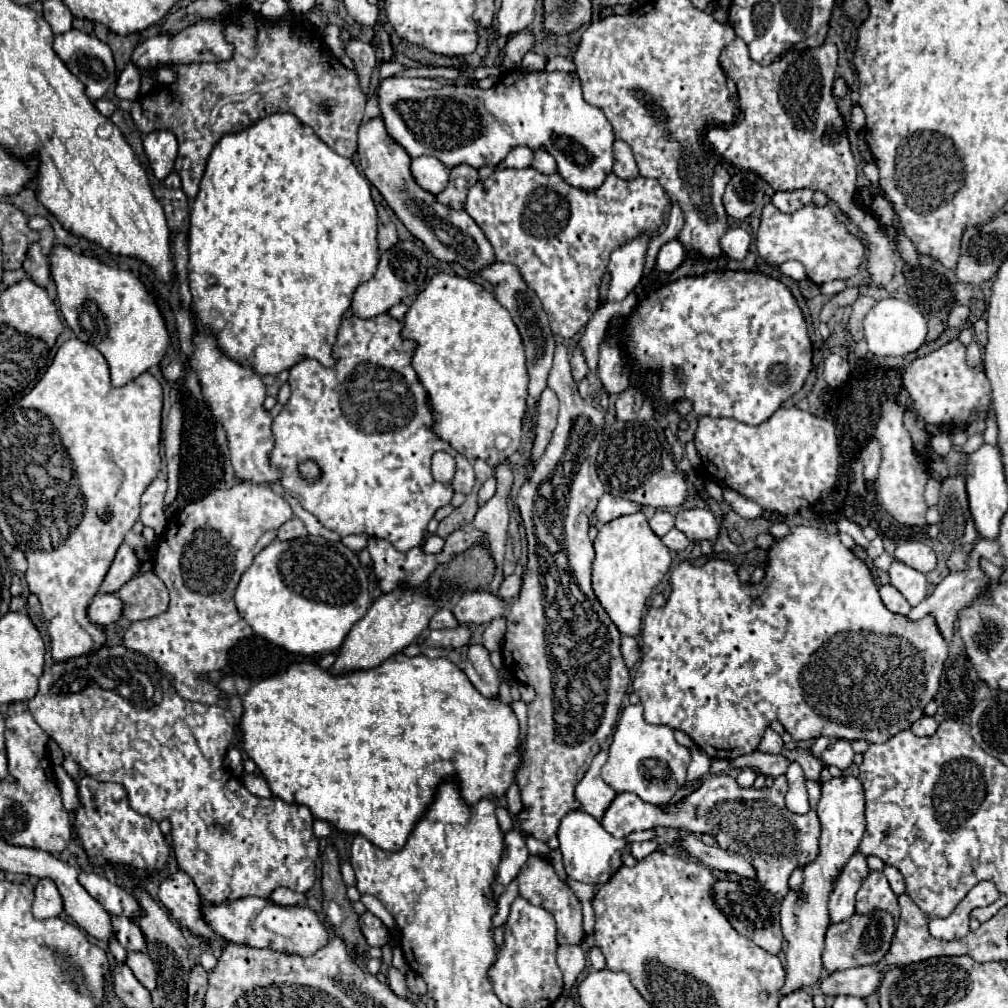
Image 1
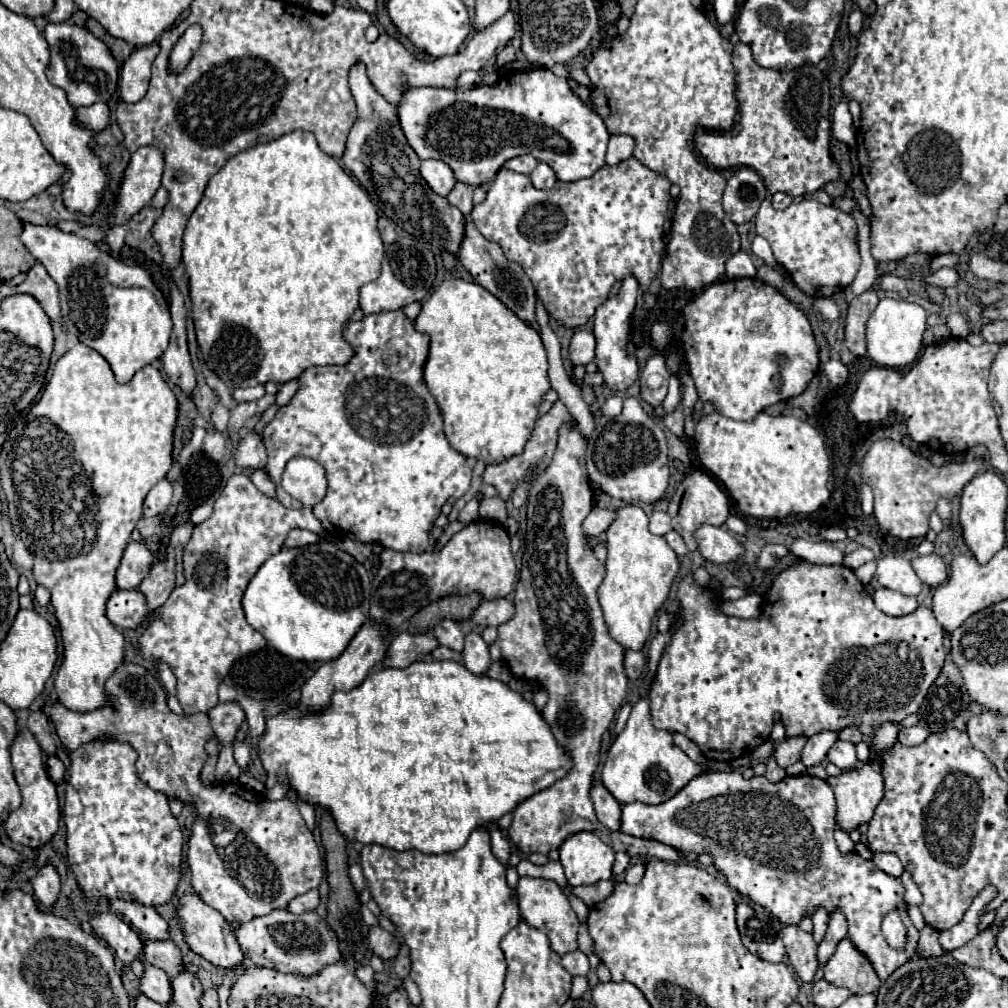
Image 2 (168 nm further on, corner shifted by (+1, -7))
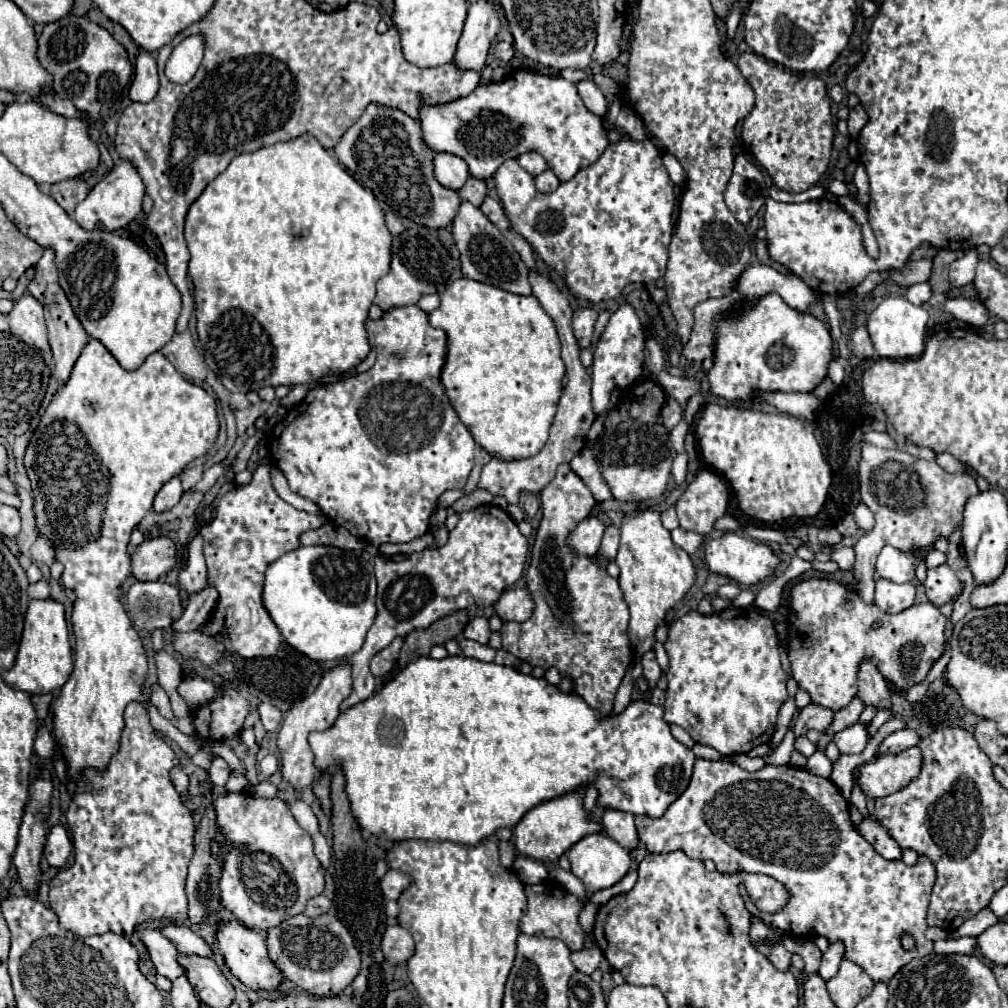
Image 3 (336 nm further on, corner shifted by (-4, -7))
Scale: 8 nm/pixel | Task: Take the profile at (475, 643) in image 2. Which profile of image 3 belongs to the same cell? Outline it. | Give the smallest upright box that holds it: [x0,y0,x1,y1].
[463,617,491,645]

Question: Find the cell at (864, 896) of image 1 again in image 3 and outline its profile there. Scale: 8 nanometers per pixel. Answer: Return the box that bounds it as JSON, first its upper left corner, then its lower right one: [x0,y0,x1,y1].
[635,759,935,983]

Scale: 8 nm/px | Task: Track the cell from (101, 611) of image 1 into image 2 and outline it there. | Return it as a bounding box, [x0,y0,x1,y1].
[106,589,150,629]

